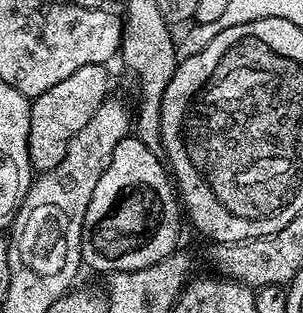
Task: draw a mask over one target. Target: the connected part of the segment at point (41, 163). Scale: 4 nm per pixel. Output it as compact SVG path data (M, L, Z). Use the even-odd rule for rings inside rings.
M102 63L93 65L81 65L77 73L72 73L70 77L65 77L65 81L60 81L53 85L53 89L45 89L45 93L34 96L30 100L31 116L29 117L29 141L27 142L27 152L31 158L32 168L36 172L51 171L57 165L61 165L61 157L65 157L67 143L101 109L103 102L109 98L107 91L111 87L111 75L108 68Z

